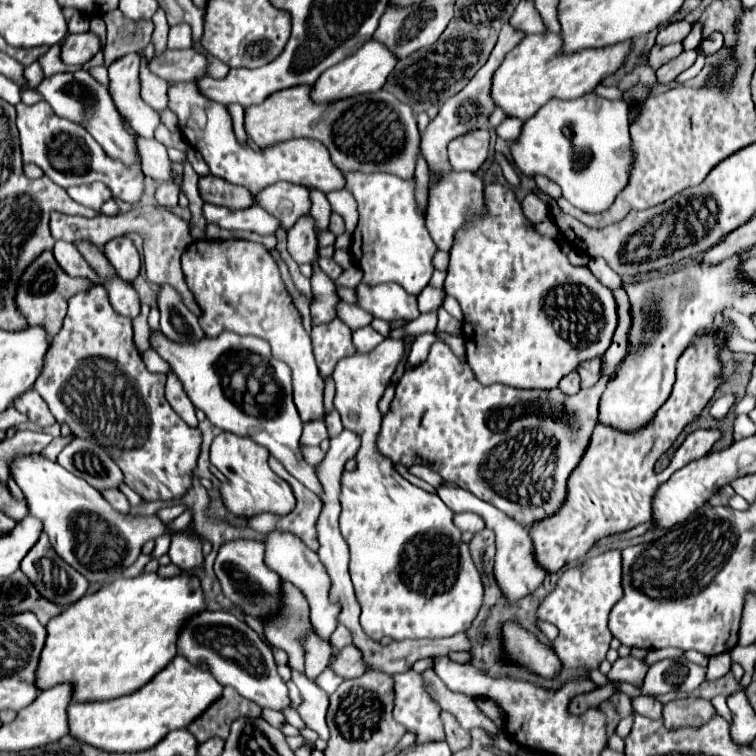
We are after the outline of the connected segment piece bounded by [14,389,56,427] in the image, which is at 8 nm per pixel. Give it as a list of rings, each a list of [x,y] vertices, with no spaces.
[[[28,389],[28,393],[22,393],[16,401],[14,401],[14,407],[28,415],[28,419],[40,427],[48,427],[48,425],[54,425],[56,419],[52,417],[48,405],[44,403],[44,399],[36,393],[36,389]]]

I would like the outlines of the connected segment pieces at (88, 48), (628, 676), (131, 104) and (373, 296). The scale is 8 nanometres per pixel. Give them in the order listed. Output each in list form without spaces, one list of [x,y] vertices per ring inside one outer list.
[[[80,33],[80,35],[68,35],[62,43],[60,59],[66,65],[84,65],[100,51],[100,41],[94,33]]]
[[[628,655],[628,657],[618,657],[618,661],[612,665],[612,671],[610,671],[608,679],[628,681],[636,689],[640,689],[646,673],[648,673],[648,665],[642,659],[634,659],[632,655]]]
[[[128,53],[120,61],[112,61],[108,67],[110,73],[110,93],[118,111],[128,119],[132,129],[142,137],[154,137],[156,127],[160,125],[158,113],[140,99],[140,81],[138,81],[140,55]]]
[[[360,283],[356,287],[356,293],[358,293],[358,307],[366,309],[378,319],[412,321],[420,315],[416,297],[406,293],[402,285],[382,283],[376,287],[368,287]]]

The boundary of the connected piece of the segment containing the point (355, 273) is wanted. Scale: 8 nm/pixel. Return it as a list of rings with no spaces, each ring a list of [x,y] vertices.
[[[353,266],[345,270],[336,280],[337,286],[355,288],[362,281],[363,273],[358,267]]]

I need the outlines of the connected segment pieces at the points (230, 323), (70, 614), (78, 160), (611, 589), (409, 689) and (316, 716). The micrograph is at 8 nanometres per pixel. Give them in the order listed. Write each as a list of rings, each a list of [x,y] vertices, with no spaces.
[[[200,239],[188,245],[188,249],[184,251],[182,271],[188,289],[192,289],[192,295],[202,309],[200,327],[206,337],[218,337],[224,331],[232,331],[266,339],[272,347],[272,357],[284,361],[292,369],[294,405],[302,421],[320,419],[324,415],[324,381],[314,361],[312,339],[302,325],[300,311],[296,309],[294,299],[288,293],[270,251],[264,249],[260,243],[244,239]]]
[[[142,573],[140,577],[134,577],[134,579],[124,579],[124,577],[116,579],[110,585],[104,585],[96,593],[84,595],[80,601],[76,601],[76,605],[68,605],[68,609],[64,609],[60,615],[56,615],[56,617],[52,617],[52,621],[48,621],[48,625],[46,625],[48,635],[46,635],[44,649],[40,653],[40,665],[36,669],[36,687],[38,689],[48,689],[48,687],[54,687],[58,683],[70,683],[74,687],[72,701],[108,701],[108,699],[122,697],[122,695],[130,695],[130,693],[138,691],[142,685],[146,685],[158,671],[162,671],[174,659],[176,637],[178,637],[178,631],[180,631],[182,623],[190,615],[200,613],[202,609],[204,609],[204,595],[202,595],[202,589],[200,589],[200,581],[194,575],[178,575],[178,577],[172,577],[172,579],[162,579],[156,573]]]
[[[18,103],[16,113],[24,163],[36,163],[46,177],[50,177],[56,185],[64,189],[72,185],[88,185],[94,181],[102,181],[112,191],[114,199],[122,199],[128,205],[140,203],[144,195],[144,173],[140,163],[124,165],[114,157],[106,157],[104,149],[92,139],[92,135],[84,127],[54,115],[48,103]]]
[[[618,549],[604,551],[602,555],[590,557],[584,563],[564,571],[556,589],[542,601],[538,609],[538,619],[554,623],[558,627],[558,637],[554,641],[554,649],[566,669],[596,669],[606,657],[610,647],[610,631],[608,631],[608,613],[614,603],[622,597],[622,559]]]
[[[406,671],[392,675],[394,679],[394,711],[392,715],[408,733],[416,735],[416,745],[444,741],[444,725],[440,707],[426,695],[420,673]]]
[[[292,669],[292,681],[300,689],[302,703],[298,707],[300,717],[304,723],[314,729],[324,741],[328,741],[328,725],[326,725],[326,709],[328,709],[328,695],[320,691],[306,675]]]

